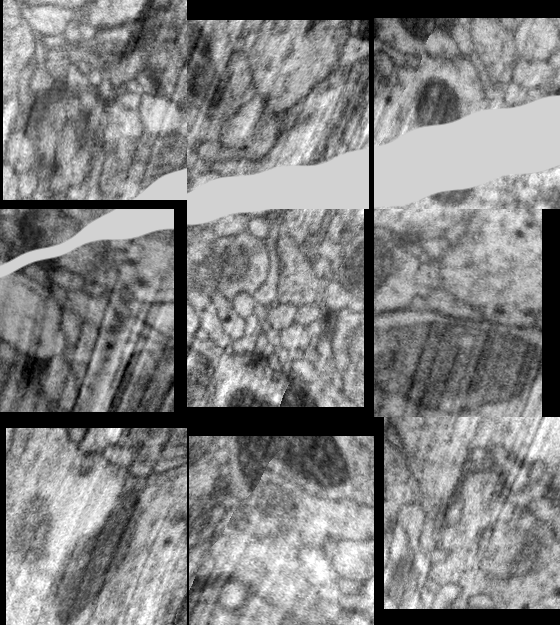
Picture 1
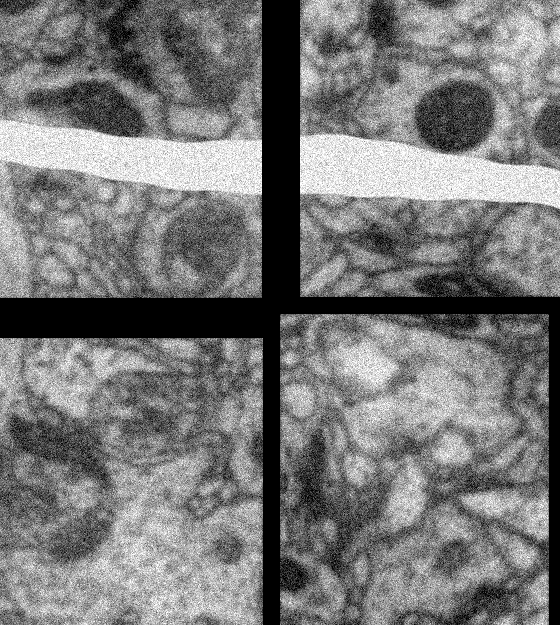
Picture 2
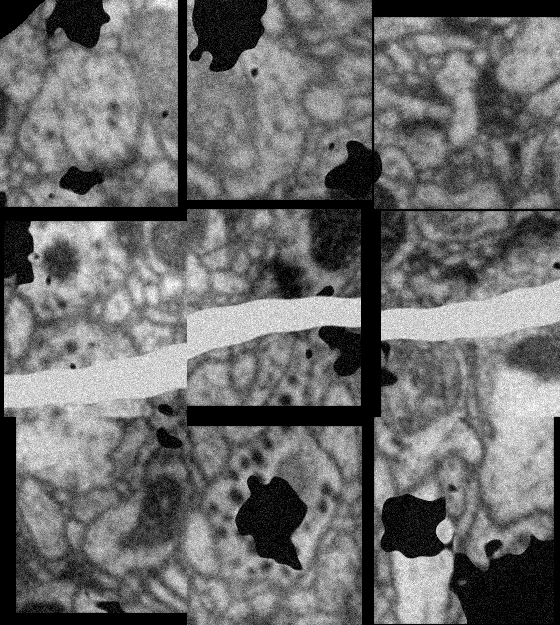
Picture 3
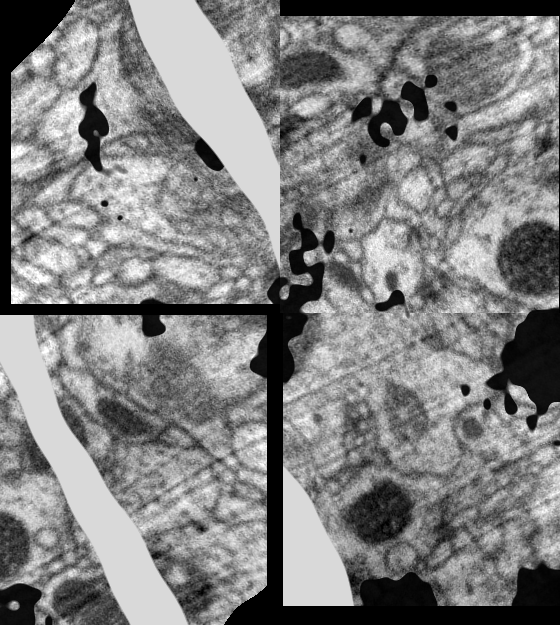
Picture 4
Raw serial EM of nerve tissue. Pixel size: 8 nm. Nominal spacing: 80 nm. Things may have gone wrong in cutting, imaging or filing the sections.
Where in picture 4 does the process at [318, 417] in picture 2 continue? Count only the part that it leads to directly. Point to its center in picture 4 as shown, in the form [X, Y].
[381, 505]

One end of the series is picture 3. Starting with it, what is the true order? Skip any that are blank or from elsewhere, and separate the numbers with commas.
3, 1, 4, 2

